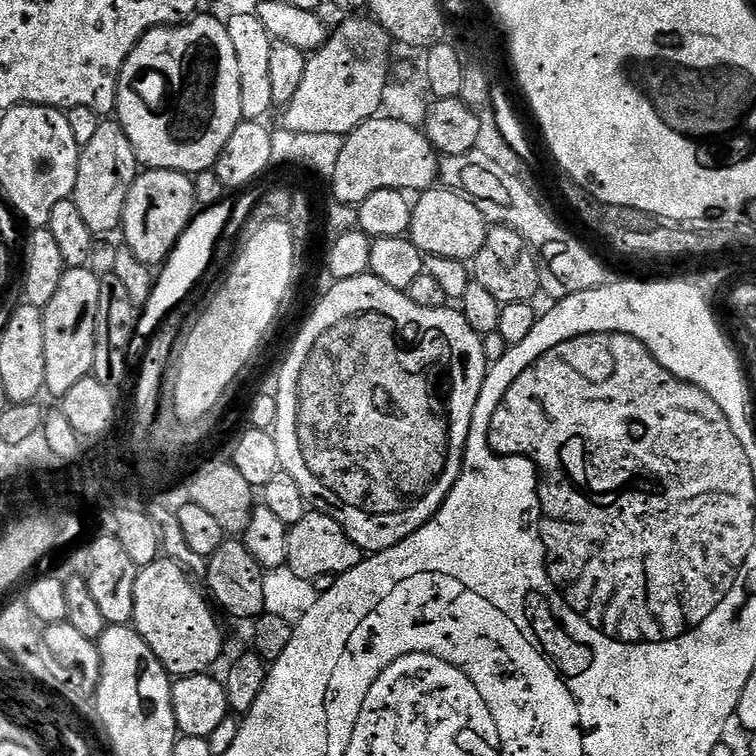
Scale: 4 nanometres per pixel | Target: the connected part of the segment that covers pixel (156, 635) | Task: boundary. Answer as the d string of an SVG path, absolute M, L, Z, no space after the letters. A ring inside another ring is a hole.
M169 558L158 559L136 573L132 624L136 633L146 641L150 650L154 650L164 669L173 678L193 676L199 672L207 673L211 669L208 667L219 658L220 651L224 648L224 636L220 633L220 624L216 621L215 614L212 613L213 605L206 599L205 593L200 593L195 587L197 585L193 577L175 560Z

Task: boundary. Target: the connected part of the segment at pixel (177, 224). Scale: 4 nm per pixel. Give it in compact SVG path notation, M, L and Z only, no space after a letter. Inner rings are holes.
M149 168L141 171L136 177L134 186L130 186L130 194L124 207L123 243L138 258L138 262L149 266L157 266L184 239L184 231L188 229L198 212L194 198L193 177L187 172L175 172L169 168Z

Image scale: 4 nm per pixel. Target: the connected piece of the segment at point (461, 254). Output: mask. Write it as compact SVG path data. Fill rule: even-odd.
M433 186L428 191L419 193L417 200L420 201L412 204L412 221L408 232L421 252L429 256L468 262L478 254L478 250L482 250L482 242L486 242L490 225L474 206L474 202L458 198L458 194L443 186Z

